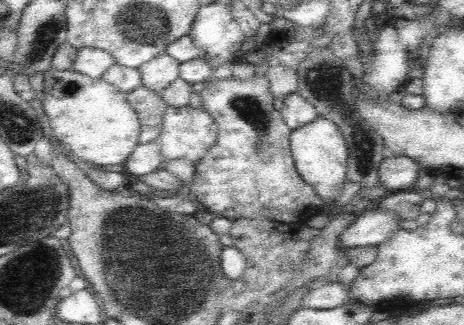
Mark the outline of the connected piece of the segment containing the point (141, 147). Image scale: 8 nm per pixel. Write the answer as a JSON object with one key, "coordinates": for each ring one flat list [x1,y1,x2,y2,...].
{"coordinates":[[147,142,144,144,138,143,124,163,126,167,124,173,136,176,136,178,130,178,136,180,145,174,160,169,164,162,162,162,162,153,160,153,158,142]]}

